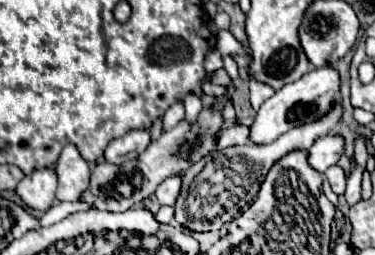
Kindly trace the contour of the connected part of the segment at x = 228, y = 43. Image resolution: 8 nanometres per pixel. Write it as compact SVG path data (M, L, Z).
M229 30L219 31L217 35L216 48L222 55L239 54L249 56L246 49L234 38Z

